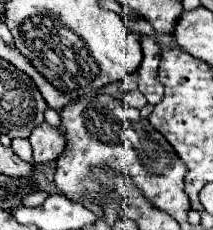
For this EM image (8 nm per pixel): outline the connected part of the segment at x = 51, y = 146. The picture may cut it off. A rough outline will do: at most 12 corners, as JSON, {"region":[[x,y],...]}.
{"region":[[46,122],[34,128],[34,164],[54,162],[66,148],[64,136]]}

